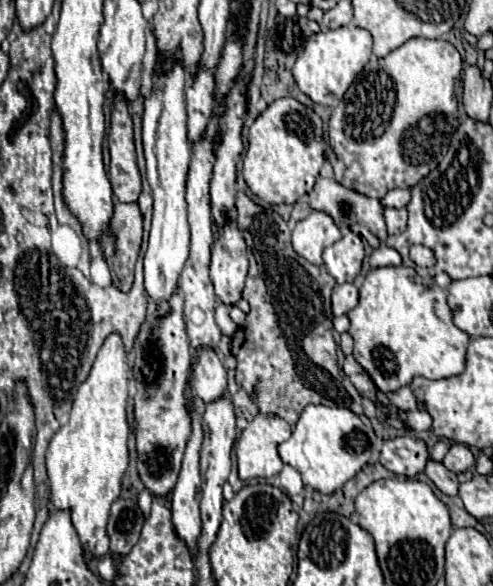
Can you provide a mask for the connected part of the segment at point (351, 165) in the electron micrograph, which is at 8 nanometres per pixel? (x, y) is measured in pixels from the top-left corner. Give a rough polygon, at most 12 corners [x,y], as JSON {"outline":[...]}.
{"outline":[[460,52],[372,56],[330,116],[336,182],[416,186],[458,128]]}

